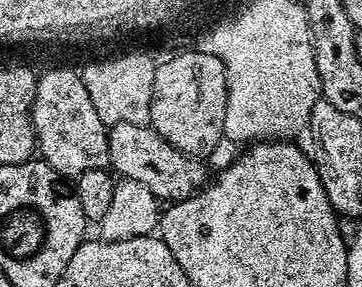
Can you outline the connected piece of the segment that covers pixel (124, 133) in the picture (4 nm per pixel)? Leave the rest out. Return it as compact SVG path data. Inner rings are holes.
M119 122L108 129L108 167L122 180L139 182L161 202L186 200L207 183L205 168L196 156L187 156L167 142L149 124Z

